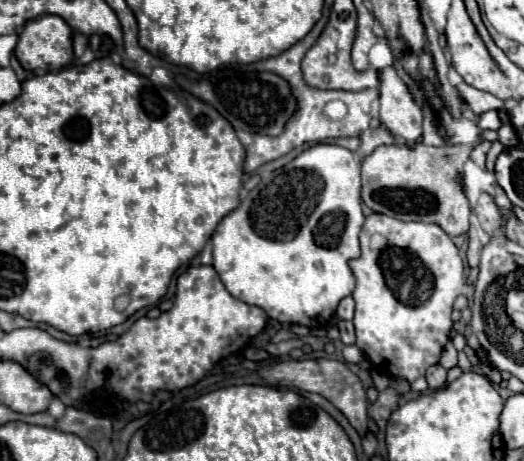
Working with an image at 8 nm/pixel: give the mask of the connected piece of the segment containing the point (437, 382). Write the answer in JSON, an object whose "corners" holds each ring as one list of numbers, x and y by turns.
{"corners":[[432,365,426,371,426,379,428,379,430,389,440,389,446,385,446,369,442,365]]}

